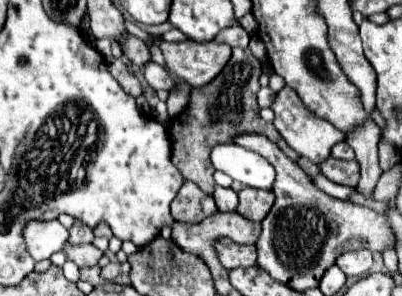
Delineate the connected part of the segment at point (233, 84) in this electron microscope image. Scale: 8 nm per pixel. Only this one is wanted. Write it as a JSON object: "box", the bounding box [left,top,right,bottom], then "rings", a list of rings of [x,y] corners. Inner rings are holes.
{"box":[168,49,298,195],"rings":[[[232,49],[232,57],[228,65],[220,71],[220,75],[210,81],[204,87],[190,91],[190,103],[176,117],[168,129],[170,141],[172,141],[172,163],[178,167],[182,177],[186,181],[196,183],[206,195],[214,193],[214,167],[210,165],[210,149],[218,143],[230,143],[234,133],[262,133],[270,137],[292,161],[298,159],[298,153],[286,145],[286,141],[280,137],[280,133],[274,129],[272,123],[266,123],[258,115],[258,103],[256,93],[260,89],[258,77],[262,75],[260,61],[252,55],[250,49]],[[238,123],[238,125],[236,125]]]}

